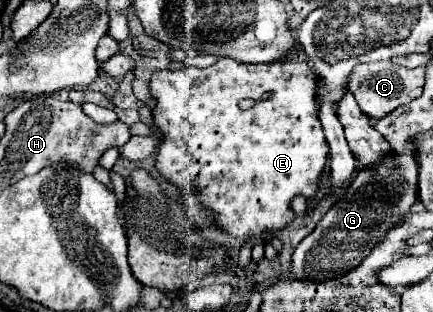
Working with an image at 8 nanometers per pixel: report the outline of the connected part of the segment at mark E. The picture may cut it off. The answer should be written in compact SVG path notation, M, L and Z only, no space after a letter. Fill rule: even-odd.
M298 46L292 54L286 54L280 60L274 60L270 64L238 64L232 58L218 58L216 64L208 66L208 68L182 68L182 70L160 70L154 72L152 80L150 80L150 96L154 98L154 110L152 110L152 118L154 118L154 126L158 128L158 132L162 134L160 146L158 146L158 156L156 156L156 170L172 184L182 186L184 190L184 198L186 204L188 198L192 194L200 194L202 206L208 208L212 214L216 214L214 226L232 234L234 238L240 238L246 246L254 248L256 244L268 244L270 234L286 228L288 224L294 222L296 214L290 208L290 202L294 196L304 196L306 200L312 200L316 196L316 188L322 180L322 172L324 172L324 164L328 158L328 146L326 146L326 138L322 134L322 124L318 122L318 106L314 102L314 86L318 86L316 78L314 78L314 70L310 66L310 60L306 56L306 52L302 50L302 46ZM244 98L252 98L256 100L256 106L250 110L240 110L238 102Z

